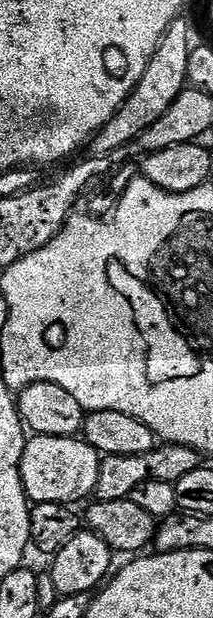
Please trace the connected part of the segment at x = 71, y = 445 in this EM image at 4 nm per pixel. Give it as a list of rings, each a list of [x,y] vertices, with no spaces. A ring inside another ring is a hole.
[[[32,435],[24,444],[20,462],[20,476],[24,491],[33,504],[76,505],[79,499],[87,500],[95,492],[101,458],[100,452],[95,451],[83,437]]]

